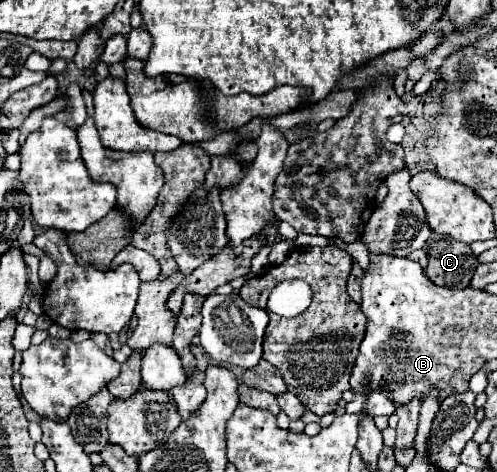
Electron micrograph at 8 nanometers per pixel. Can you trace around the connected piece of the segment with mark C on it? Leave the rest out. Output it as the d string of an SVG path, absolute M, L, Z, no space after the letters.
M430 238L424 246L428 266L424 274L442 288L468 288L478 266L476 256L468 244L452 238Z

